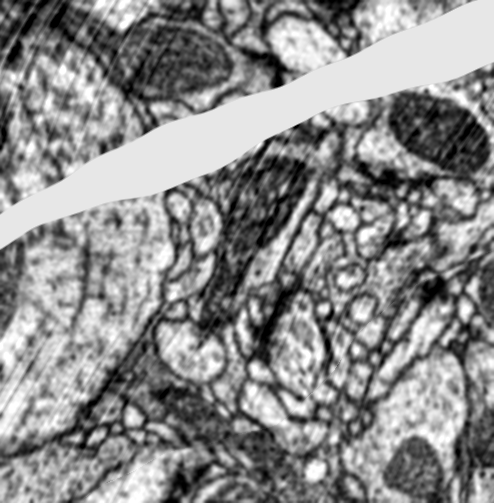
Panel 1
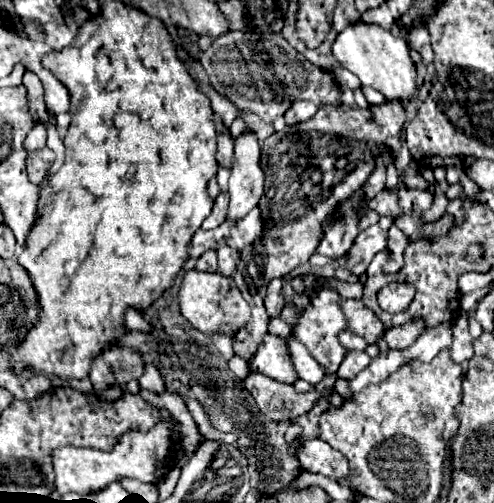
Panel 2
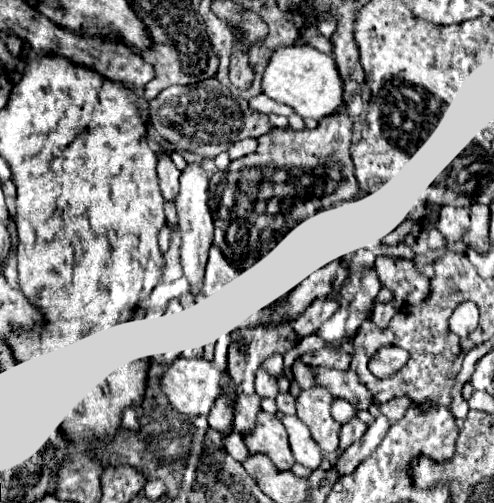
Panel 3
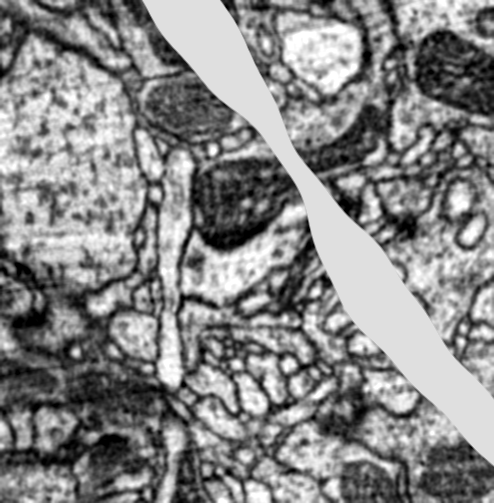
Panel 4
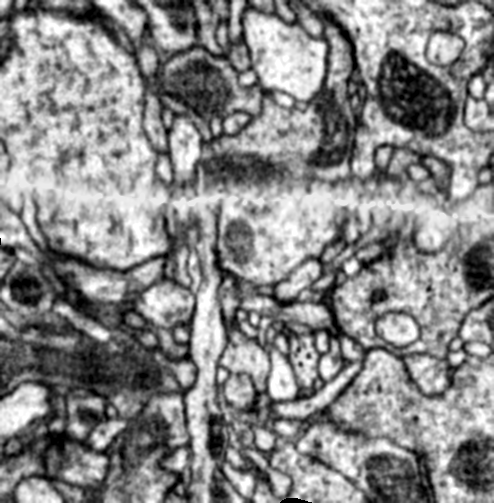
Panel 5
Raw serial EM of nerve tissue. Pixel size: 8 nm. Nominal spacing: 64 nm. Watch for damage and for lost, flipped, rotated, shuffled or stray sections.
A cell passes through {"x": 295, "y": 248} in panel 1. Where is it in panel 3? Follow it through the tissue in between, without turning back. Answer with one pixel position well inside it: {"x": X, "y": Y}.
{"x": 320, "y": 312}

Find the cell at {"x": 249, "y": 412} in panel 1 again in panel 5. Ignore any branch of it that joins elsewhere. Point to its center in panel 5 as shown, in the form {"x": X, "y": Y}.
{"x": 243, "y": 356}

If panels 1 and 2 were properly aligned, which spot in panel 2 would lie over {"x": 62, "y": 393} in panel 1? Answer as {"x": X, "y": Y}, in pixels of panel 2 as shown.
{"x": 87, "y": 339}

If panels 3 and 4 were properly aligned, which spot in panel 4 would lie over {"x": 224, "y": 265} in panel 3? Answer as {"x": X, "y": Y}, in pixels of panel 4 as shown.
{"x": 200, "y": 262}

